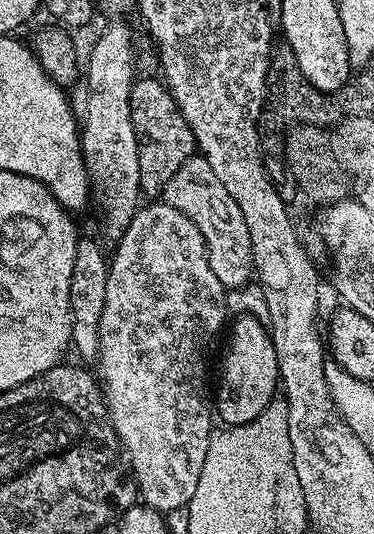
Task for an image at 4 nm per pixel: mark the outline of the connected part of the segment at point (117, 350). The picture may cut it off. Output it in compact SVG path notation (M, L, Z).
M164 201L150 203L153 203L150 207L142 206L133 215L131 225L127 225L123 237L116 240L114 247L117 248L111 251L111 258L108 260L107 297L103 305L103 317L99 321L99 353L95 360L95 371L105 396L105 408L109 410L109 419L117 434L117 442L127 460L128 470L137 481L144 506L166 513L180 507L188 507L191 497L195 497L195 485L199 485L199 473L203 473L203 461L207 461L207 445L215 430L215 415L211 410L210 400L209 403L205 400L205 358L209 355L209 346L212 345L213 338L220 331L222 334L227 323L227 318L225 319L227 289L219 281L219 277L211 273L205 242L193 222L183 217L179 209L171 209L171 205L167 205Z

